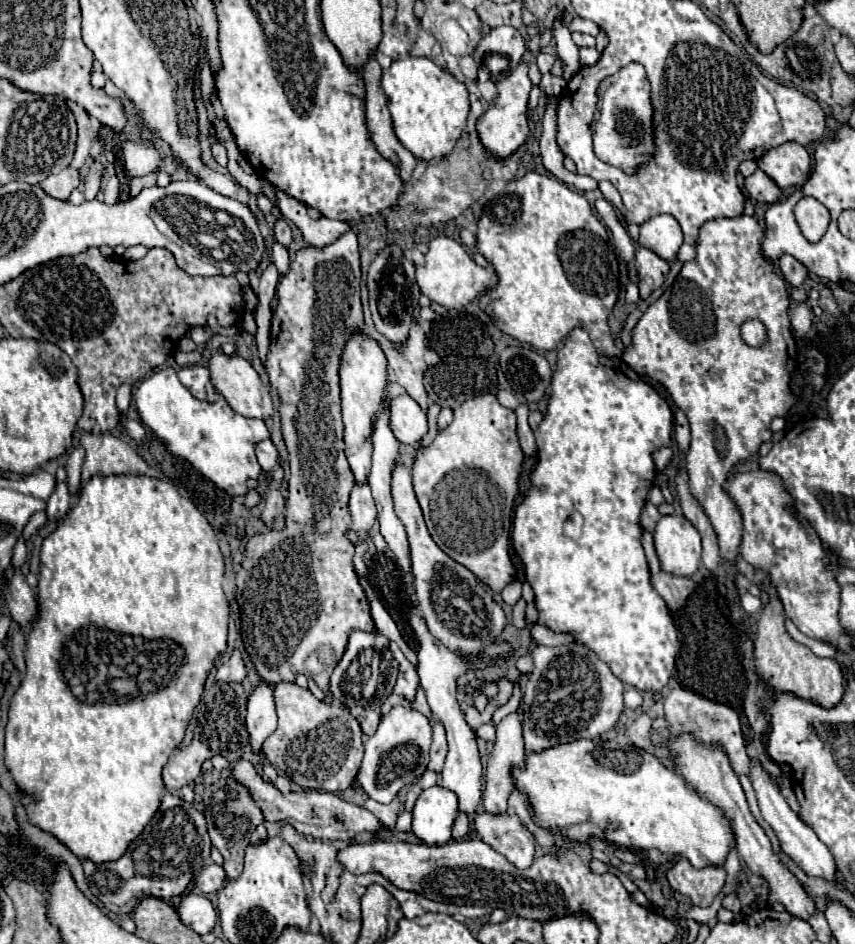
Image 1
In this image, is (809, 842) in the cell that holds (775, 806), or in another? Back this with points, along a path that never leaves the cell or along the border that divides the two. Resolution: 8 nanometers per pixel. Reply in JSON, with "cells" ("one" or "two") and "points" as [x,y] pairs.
{"cells":"one","points":[[792,824]]}

